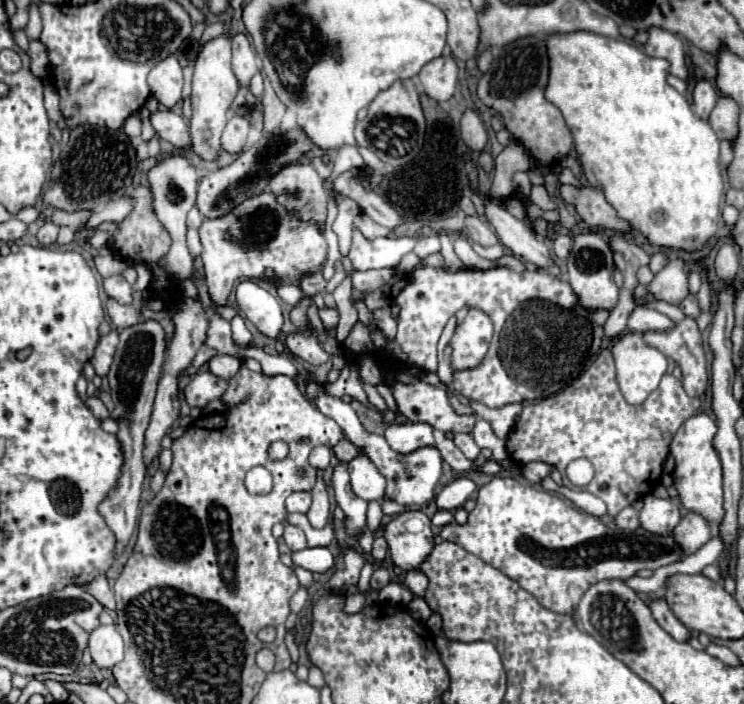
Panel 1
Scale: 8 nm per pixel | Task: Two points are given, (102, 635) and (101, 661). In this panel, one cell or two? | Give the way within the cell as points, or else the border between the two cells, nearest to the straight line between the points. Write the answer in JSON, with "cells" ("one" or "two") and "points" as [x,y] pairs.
{"cells":"one","points":[[98,648]]}

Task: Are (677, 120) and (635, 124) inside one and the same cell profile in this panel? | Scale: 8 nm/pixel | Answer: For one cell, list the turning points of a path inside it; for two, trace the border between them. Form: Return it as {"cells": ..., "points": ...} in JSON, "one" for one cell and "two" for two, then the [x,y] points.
{"cells":"one","points":[[675,114]]}

